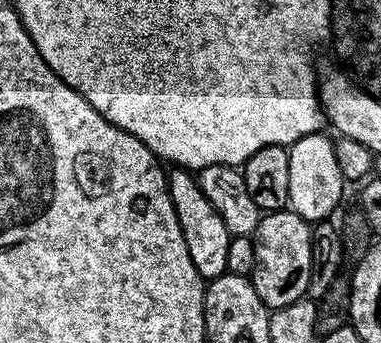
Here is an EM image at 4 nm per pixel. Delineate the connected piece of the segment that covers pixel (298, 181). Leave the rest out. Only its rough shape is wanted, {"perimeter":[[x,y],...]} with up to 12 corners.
{"perimeter":[[321,132],[287,147],[288,206],[331,219],[346,187],[336,143]]}

